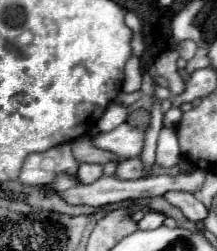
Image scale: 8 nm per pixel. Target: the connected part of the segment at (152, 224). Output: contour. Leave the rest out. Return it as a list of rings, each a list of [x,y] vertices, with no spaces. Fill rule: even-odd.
[[[148,211],[148,213],[144,215],[144,219],[138,223],[138,227],[140,227],[140,229],[158,229],[158,227],[164,225],[164,219],[166,219],[164,213]]]

